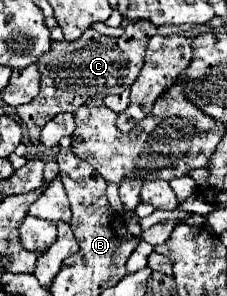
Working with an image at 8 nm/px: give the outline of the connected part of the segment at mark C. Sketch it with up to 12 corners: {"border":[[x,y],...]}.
{"border":[[191,24],[88,28],[40,56],[40,92],[16,108],[30,140],[60,112],[132,86],[148,40]]}

